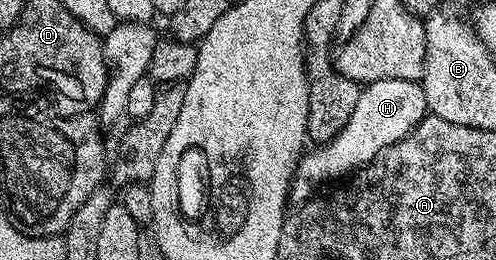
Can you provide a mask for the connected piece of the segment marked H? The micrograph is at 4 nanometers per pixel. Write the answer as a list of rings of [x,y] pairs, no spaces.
[[[378,80],[367,83],[361,89],[358,104],[354,104],[350,120],[346,120],[346,128],[342,128],[342,132],[338,132],[334,140],[319,143],[301,157],[296,165],[296,177],[292,180],[292,188],[288,192],[289,203],[307,202],[319,191],[316,189],[319,188],[320,182],[335,183],[359,170],[367,162],[373,162],[383,150],[398,144],[398,140],[406,137],[427,113],[429,108],[424,87],[420,82]]]

